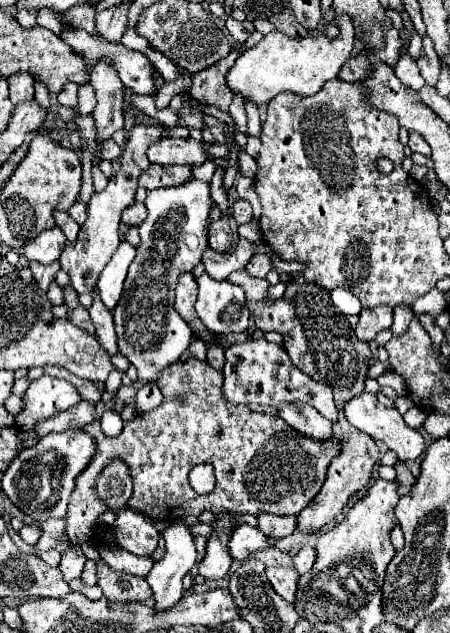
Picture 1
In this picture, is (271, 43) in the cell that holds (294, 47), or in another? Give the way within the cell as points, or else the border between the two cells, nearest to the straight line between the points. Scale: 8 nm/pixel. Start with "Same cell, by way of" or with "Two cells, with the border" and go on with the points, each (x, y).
Same cell, by way of (286, 53)

